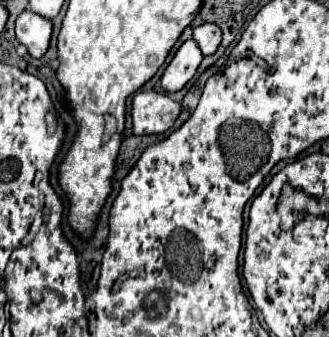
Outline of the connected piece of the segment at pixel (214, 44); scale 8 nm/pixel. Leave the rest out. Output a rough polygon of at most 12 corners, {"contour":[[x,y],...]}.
{"contour":[[215,23],[193,29],[203,55],[213,55],[221,43]]}

